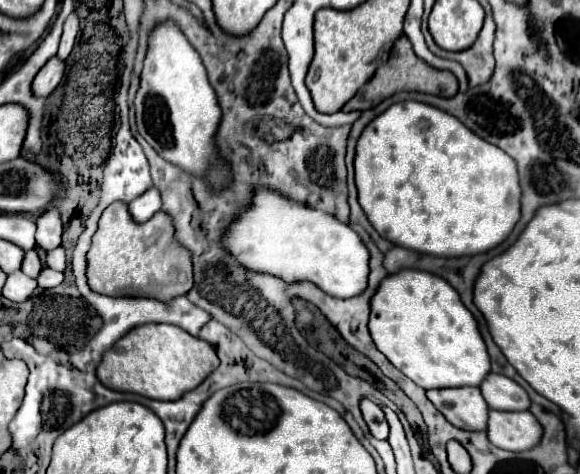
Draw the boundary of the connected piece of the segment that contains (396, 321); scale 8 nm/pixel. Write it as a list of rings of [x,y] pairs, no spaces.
[[[402,268],[394,274],[388,274],[380,284],[376,294],[370,298],[370,334],[376,348],[406,374],[412,382],[430,388],[458,388],[458,386],[480,386],[482,378],[490,372],[490,358],[484,346],[484,340],[478,332],[476,320],[470,310],[462,304],[458,292],[440,276],[426,270]]]

